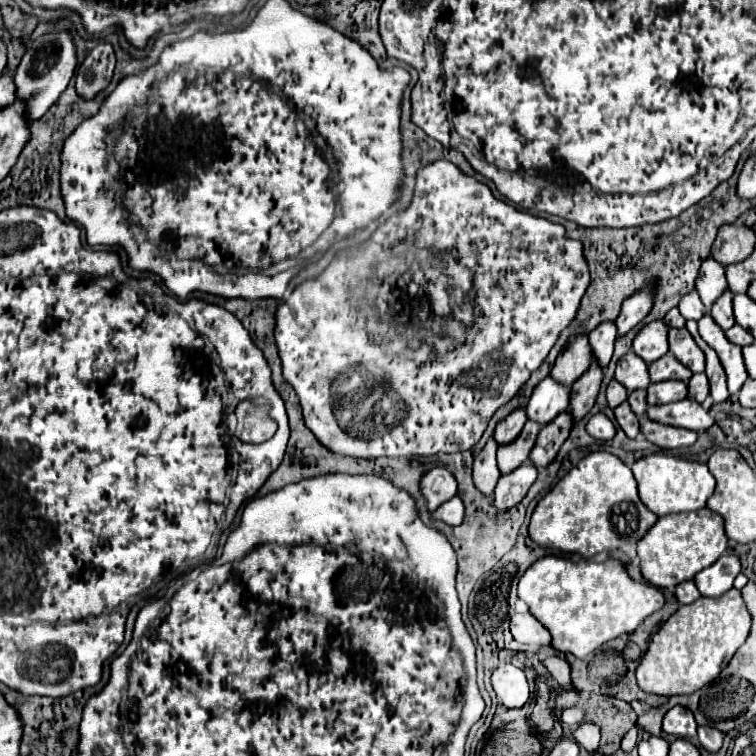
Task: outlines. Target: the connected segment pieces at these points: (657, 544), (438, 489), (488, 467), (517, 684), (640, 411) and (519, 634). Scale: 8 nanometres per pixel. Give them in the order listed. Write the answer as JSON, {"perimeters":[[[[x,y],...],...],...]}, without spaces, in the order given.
{"perimeters":[[[[708,507],[692,513],[658,517],[654,527],[638,543],[642,575],[648,583],[652,583],[658,589],[676,587],[682,581],[694,579],[698,571],[710,567],[716,559],[720,559],[722,553],[726,551],[726,541],[728,537],[724,533],[722,517],[710,511]]],[[[434,467],[420,479],[420,493],[426,499],[428,511],[434,511],[444,501],[452,499],[456,495],[456,491],[458,491],[456,479],[444,467]]],[[[488,439],[488,443],[484,445],[484,449],[476,455],[474,459],[474,471],[472,471],[472,479],[476,489],[482,495],[492,495],[496,481],[498,481],[498,465],[496,465],[496,449],[498,443],[494,443],[494,439]]],[[[510,663],[500,665],[492,673],[492,689],[504,707],[522,707],[530,697],[524,671]]],[[[642,389],[642,391],[630,393],[630,395],[628,395],[628,403],[630,403],[630,409],[632,409],[638,417],[642,417],[642,415],[646,413],[646,391]]],[[[516,613],[510,619],[510,631],[524,645],[550,645],[550,631],[530,613]]]]}

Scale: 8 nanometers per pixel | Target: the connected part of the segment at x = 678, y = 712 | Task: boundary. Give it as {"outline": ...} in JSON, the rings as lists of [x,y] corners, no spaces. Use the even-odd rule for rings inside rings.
{"outline":[[[674,705],[664,713],[662,731],[676,737],[696,737],[696,721],[688,707]]]}

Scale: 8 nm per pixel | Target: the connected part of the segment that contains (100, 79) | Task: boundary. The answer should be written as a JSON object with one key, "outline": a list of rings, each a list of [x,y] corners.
{"outline":[[[98,43],[88,57],[84,59],[84,63],[78,69],[76,75],[76,91],[80,97],[84,99],[92,99],[96,97],[102,89],[108,87],[110,79],[112,79],[112,71],[114,71],[114,49],[108,43]]]}

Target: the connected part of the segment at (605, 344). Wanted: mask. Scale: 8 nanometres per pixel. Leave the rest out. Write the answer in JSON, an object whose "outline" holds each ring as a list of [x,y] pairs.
{"outline":[[[606,321],[602,325],[598,325],[590,335],[588,335],[590,347],[594,351],[594,359],[598,363],[602,363],[602,369],[608,365],[612,351],[614,351],[614,343],[616,343],[616,331],[614,331],[614,323]]]}

